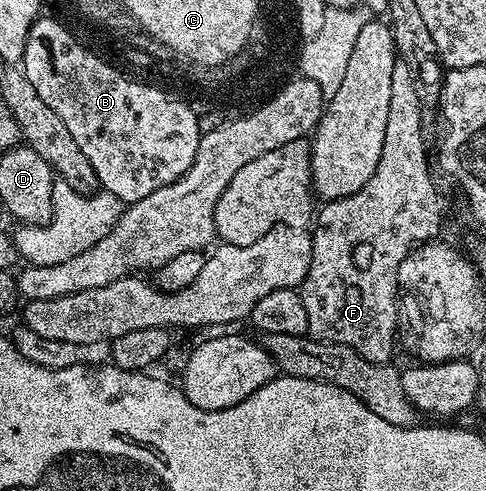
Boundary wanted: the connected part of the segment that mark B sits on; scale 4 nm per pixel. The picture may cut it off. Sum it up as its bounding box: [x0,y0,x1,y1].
[21,17,201,205]

